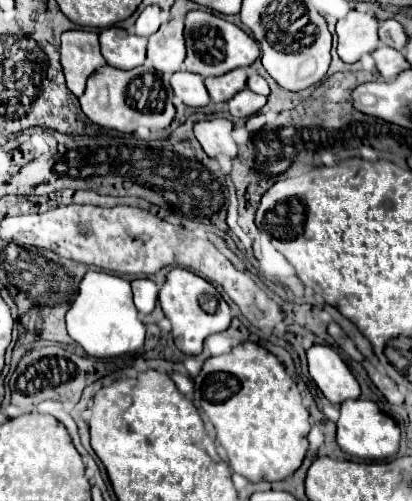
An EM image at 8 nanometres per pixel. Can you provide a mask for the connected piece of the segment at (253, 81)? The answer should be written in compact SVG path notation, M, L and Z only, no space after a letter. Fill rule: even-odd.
M251 74L251 76L249 76L249 80L247 80L247 88L253 90L253 92L257 92L257 94L269 96L269 86L267 86L265 78L259 76L259 74Z

